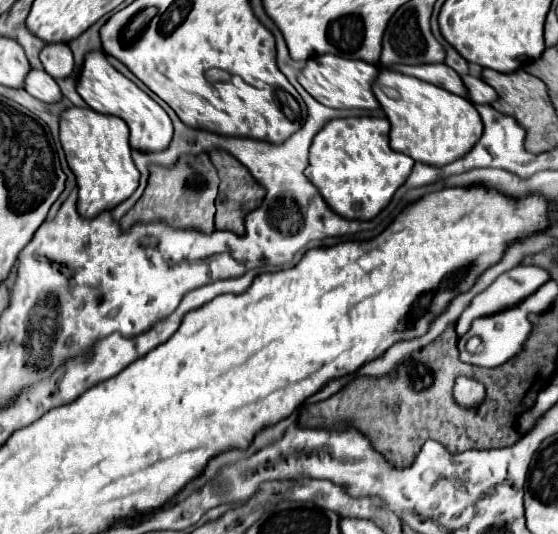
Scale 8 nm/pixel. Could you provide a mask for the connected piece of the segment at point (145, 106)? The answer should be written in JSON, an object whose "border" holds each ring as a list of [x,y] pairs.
{"border":[[[91,52],[85,58],[81,78],[77,84],[79,96],[87,102],[89,108],[93,108],[99,114],[113,114],[131,130],[131,148],[139,152],[161,152],[169,146],[173,136],[173,124],[167,112],[141,88],[137,88],[129,78],[125,78],[121,72],[117,72],[105,58],[103,52]]]}

